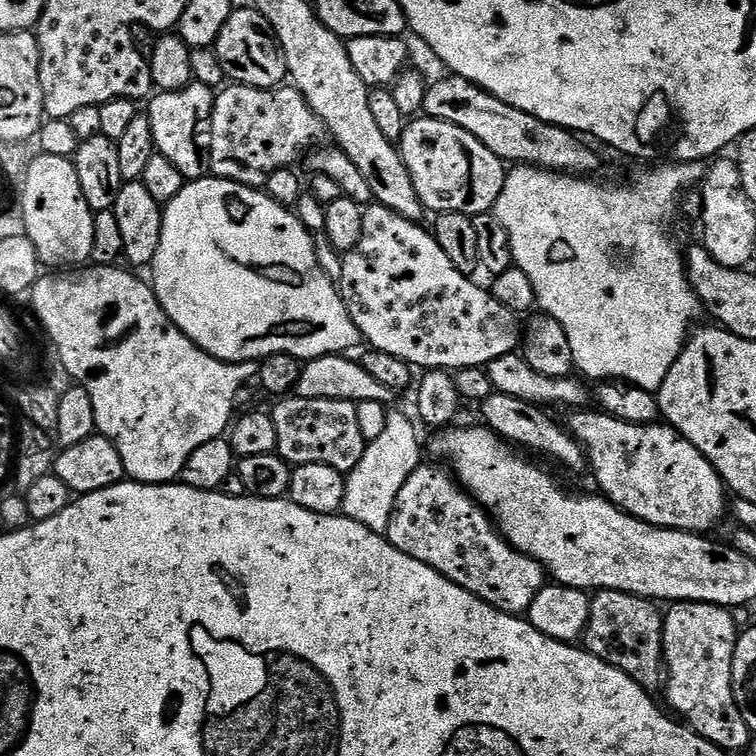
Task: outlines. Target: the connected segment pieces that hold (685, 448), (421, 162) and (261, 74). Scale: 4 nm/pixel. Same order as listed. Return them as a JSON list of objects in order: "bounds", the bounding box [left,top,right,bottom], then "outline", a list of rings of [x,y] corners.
[{"bounds":[566,411,730,534],"outline":[[[573,411],[569,415],[572,417],[566,421],[566,427],[584,448],[590,472],[592,468],[597,482],[600,483],[599,491],[616,507],[629,512],[631,516],[636,516],[642,522],[652,524],[655,528],[673,528],[679,532],[712,534],[712,531],[723,522],[724,511],[727,508],[729,511],[730,508],[726,485],[716,473],[715,466],[685,436],[681,436],[675,428],[664,422],[623,424],[613,416],[601,414],[599,411],[588,411]]]},{"bounds":[398,118,506,217],"outline":[[[416,118],[409,123],[408,128],[402,134],[398,147],[406,170],[414,182],[414,190],[418,190],[418,198],[429,213],[453,212],[474,217],[491,213],[495,209],[498,194],[502,194],[506,164],[490,150],[486,150],[486,146],[482,146],[482,142],[478,142],[478,138],[474,138],[474,134],[470,134],[450,122]]]},{"bounds":[214,7,288,88],"outline":[[[237,7],[232,11],[214,47],[229,81],[255,88],[279,88],[288,80],[286,54],[278,42],[274,26],[270,26],[270,22],[266,22],[264,15],[255,7]]]}]

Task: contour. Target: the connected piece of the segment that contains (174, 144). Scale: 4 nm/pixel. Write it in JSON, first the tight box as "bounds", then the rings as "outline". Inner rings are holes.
{"bounds":[146,83,216,181],"outline":[[[190,83],[182,90],[157,91],[147,101],[146,115],[154,130],[156,151],[170,158],[178,170],[182,170],[185,181],[202,180],[209,175],[210,138],[212,137],[212,111],[216,92],[198,83]]]}

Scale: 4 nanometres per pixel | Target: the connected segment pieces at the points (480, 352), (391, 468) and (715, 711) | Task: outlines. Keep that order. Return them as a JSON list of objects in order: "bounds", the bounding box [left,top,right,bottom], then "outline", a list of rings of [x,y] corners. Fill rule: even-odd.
[{"bounds":[338,202,522,370],"outline":[[[375,202],[364,208],[362,239],[358,241],[358,246],[354,246],[354,250],[343,253],[344,265],[340,268],[340,276],[338,275],[338,287],[340,297],[344,300],[350,318],[354,318],[354,326],[358,326],[360,335],[366,341],[366,344],[368,340],[367,347],[382,354],[390,354],[399,360],[405,360],[407,364],[411,364],[413,369],[416,370],[484,368],[490,362],[494,362],[494,358],[502,358],[506,354],[516,352],[522,344],[521,317],[502,302],[498,302],[498,298],[494,298],[487,287],[479,288],[475,284],[477,282],[475,279],[463,276],[461,272],[454,270],[454,262],[450,262],[450,258],[446,258],[446,253],[443,252],[442,246],[438,246],[436,237],[432,235],[427,227],[423,228],[424,226],[423,223],[402,218],[402,214],[394,214],[394,210]]]},{"bounds":[342,410,422,534],"outline":[[[396,410],[389,411],[386,431],[379,438],[367,441],[362,462],[358,462],[358,466],[354,466],[354,470],[347,473],[344,482],[346,498],[342,509],[343,515],[381,534],[387,533],[390,526],[398,490],[406,486],[406,478],[410,478],[410,474],[414,474],[414,470],[422,463],[420,436],[416,433],[417,425],[413,417],[409,416]]]},{"bounds":[663,600,754,753],"outline":[[[681,600],[669,608],[672,609],[663,613],[667,707],[703,740],[729,753],[739,748],[740,751],[747,749],[754,733],[749,730],[746,718],[742,718],[732,689],[734,650],[738,639],[738,627],[732,617],[735,615],[717,604],[693,600]]]}]

